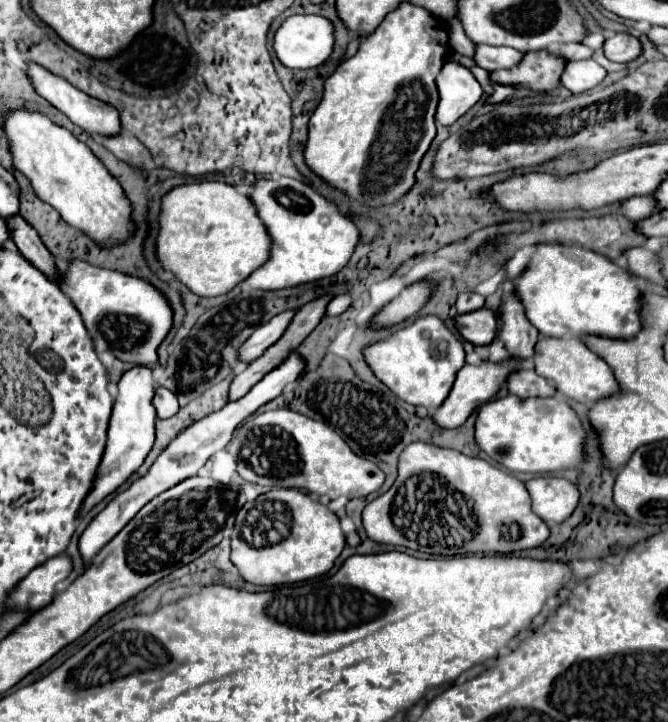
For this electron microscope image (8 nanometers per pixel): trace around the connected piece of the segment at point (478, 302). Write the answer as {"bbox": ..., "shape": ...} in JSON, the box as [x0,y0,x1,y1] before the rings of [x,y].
{"bbox":[457,292,485,314],"shape":[[[463,292],[457,298],[457,314],[467,314],[467,312],[475,312],[479,308],[483,308],[485,298],[477,292]]]}

